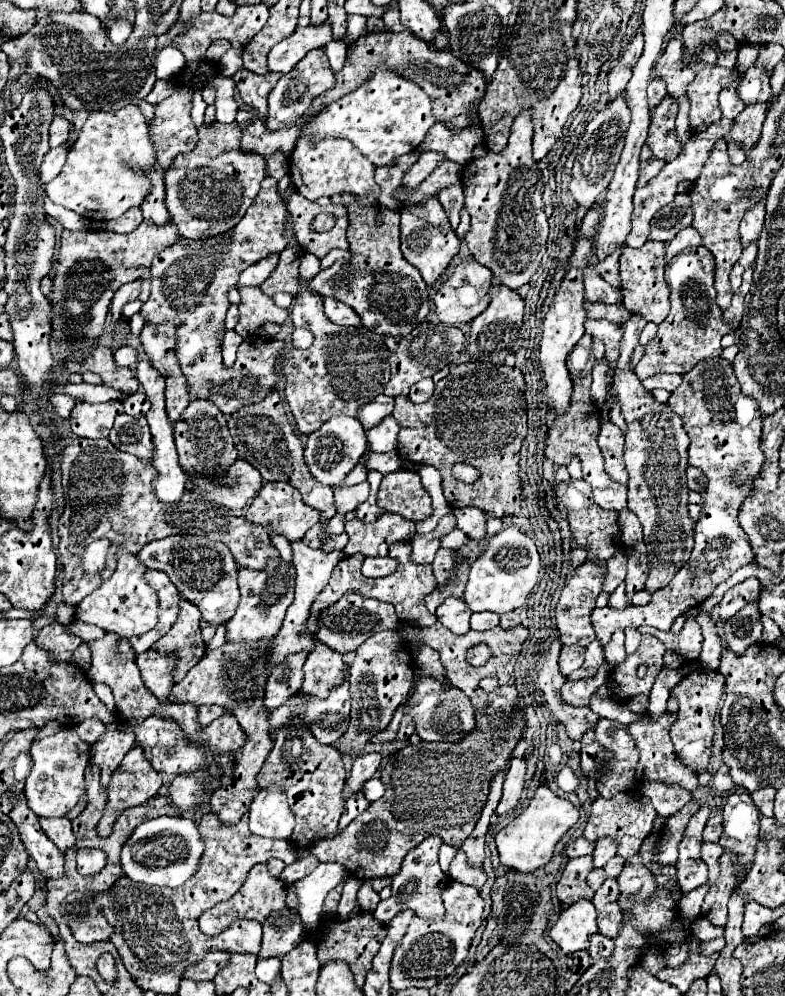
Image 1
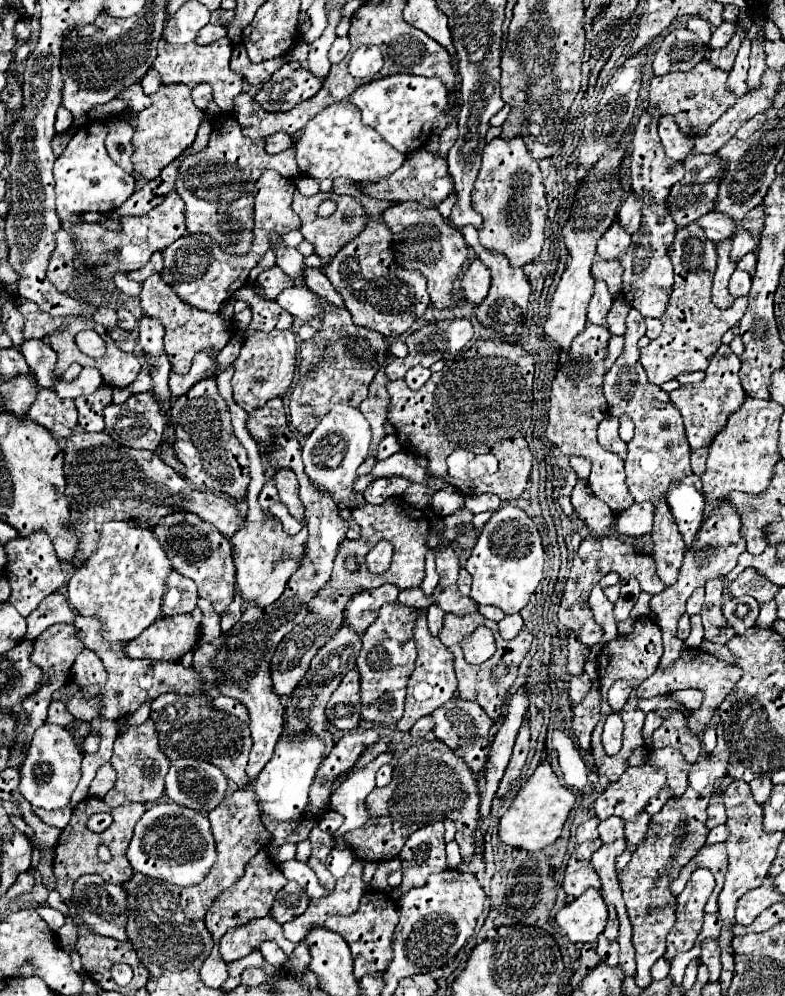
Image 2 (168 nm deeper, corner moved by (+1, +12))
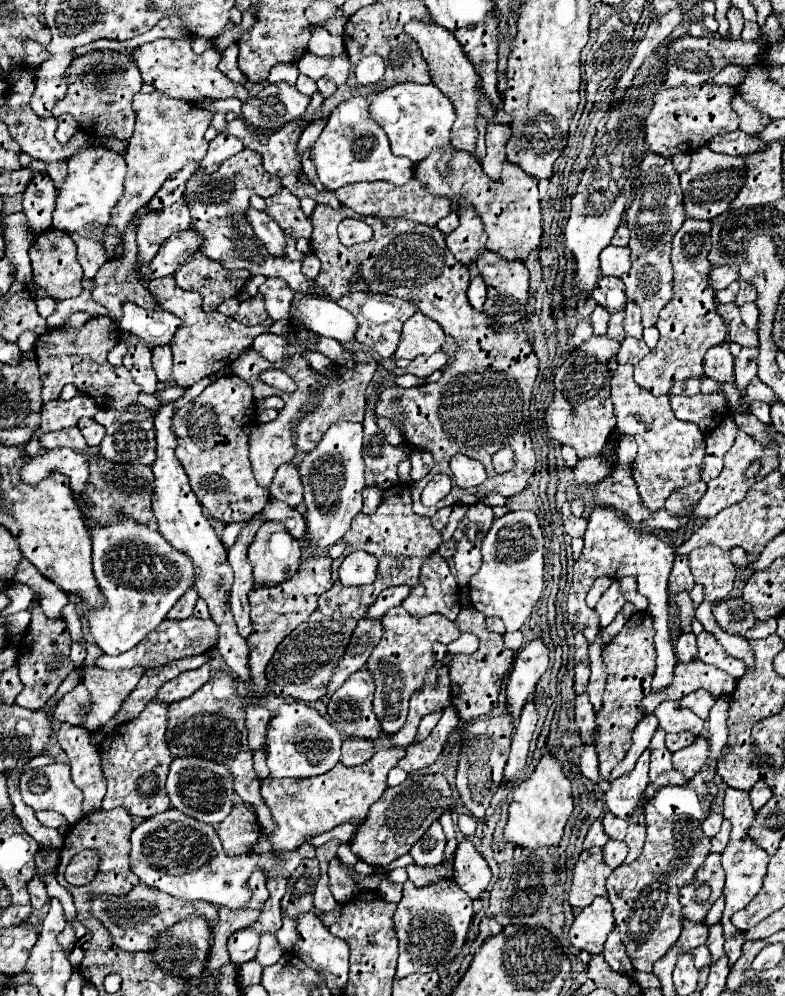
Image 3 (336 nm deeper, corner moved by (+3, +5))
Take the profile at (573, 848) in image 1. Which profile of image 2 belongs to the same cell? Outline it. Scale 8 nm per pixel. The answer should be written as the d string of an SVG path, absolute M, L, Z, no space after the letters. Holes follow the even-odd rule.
M591 817L589 821L585 821L583 825L577 827L577 833L575 833L575 843L583 843L583 841L589 841L589 839L597 839L599 833L597 833L597 825L599 825L599 819L597 817Z

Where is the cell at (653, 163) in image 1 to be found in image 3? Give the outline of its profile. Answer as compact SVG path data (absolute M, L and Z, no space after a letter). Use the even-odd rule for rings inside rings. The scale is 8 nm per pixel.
M647 152L641 162L641 174L635 182L635 196L627 208L627 228L631 230L631 270L621 276L629 300L635 300L643 310L643 326L655 326L657 316L671 300L673 290L673 268L671 268L671 240L685 222L681 208L683 192L679 186L679 174L673 170L671 158Z

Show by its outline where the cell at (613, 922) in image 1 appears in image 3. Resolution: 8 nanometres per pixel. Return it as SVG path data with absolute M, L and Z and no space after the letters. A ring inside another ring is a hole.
M613 930L613 932L609 934L609 938L607 938L607 942L605 942L605 952L603 952L603 956L605 956L605 960L607 960L607 964L611 966L613 972L627 974L627 976L631 976L631 974L635 972L635 968L633 968L629 956L627 956L627 952L625 952L625 946L623 946L617 930Z

